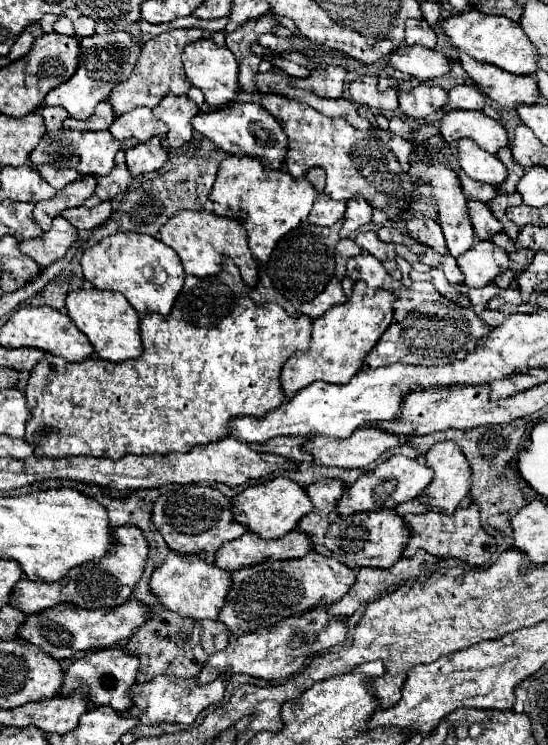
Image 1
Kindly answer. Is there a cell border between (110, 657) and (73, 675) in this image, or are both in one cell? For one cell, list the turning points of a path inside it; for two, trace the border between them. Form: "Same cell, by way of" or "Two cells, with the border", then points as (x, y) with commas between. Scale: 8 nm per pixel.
Same cell, by way of (93, 674)

